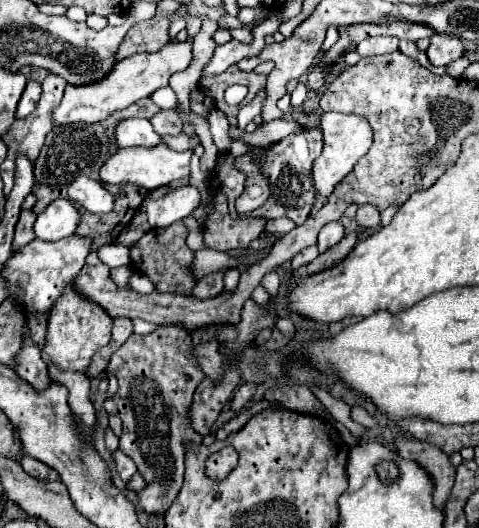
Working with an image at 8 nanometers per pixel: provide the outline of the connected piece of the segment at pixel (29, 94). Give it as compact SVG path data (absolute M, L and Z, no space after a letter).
M29 80L27 86L25 86L25 92L19 100L19 106L17 106L17 118L25 118L37 104L39 100L39 94L41 94L41 86L37 80Z

